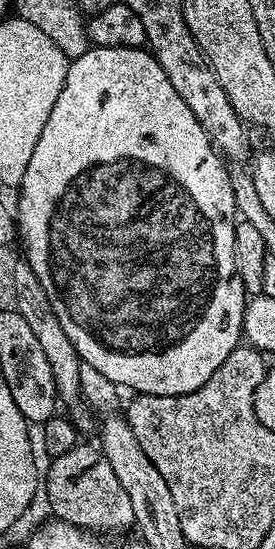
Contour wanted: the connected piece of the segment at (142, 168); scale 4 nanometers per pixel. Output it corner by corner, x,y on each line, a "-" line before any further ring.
91,45
90,49
84,52
84,56
70,62
64,80
64,88
60,88
60,97
56,99
56,105
52,108
52,116
48,116
48,124
44,124
44,132
40,132
40,140
32,152
32,160
28,160
28,172
24,172
20,193
22,195
18,198
18,206
16,204
17,237
20,239
20,244
22,242
23,248
26,249
24,261
30,265
32,272
36,272
36,280
40,280
44,292
48,292
52,312
56,312
56,317
60,319
60,325
64,327
64,333
67,334
68,340
72,340
72,348
76,348
78,357
83,362
92,364
92,368
96,368
103,376
108,376
108,380
112,380
118,387
126,389
127,386
130,392
155,394
156,396
176,396
177,394
196,392
196,388
200,388
200,384
204,384
204,380
208,380
208,376
212,376
212,372
216,372
216,368
220,368
220,364
224,364
224,360
228,360
228,356
243,341
242,321
248,295
236,272
236,252
234,251
236,211
227,163
224,161
223,155
214,149
214,143
204,132
204,128
200,128
200,120
196,120
192,108
188,108
188,104
184,104
184,100
180,100
180,92
176,92
176,88
172,88
172,80
168,80
168,76
164,76
164,68
160,68
160,64
154,59
154,55
150,53
149,49
136,46

